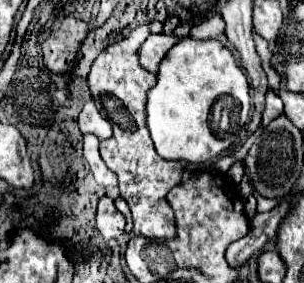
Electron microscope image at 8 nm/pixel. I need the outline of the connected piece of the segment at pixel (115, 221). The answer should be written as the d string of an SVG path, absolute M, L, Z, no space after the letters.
M103 197L97 207L97 229L105 239L119 237L125 229L125 217L117 211L111 197Z

